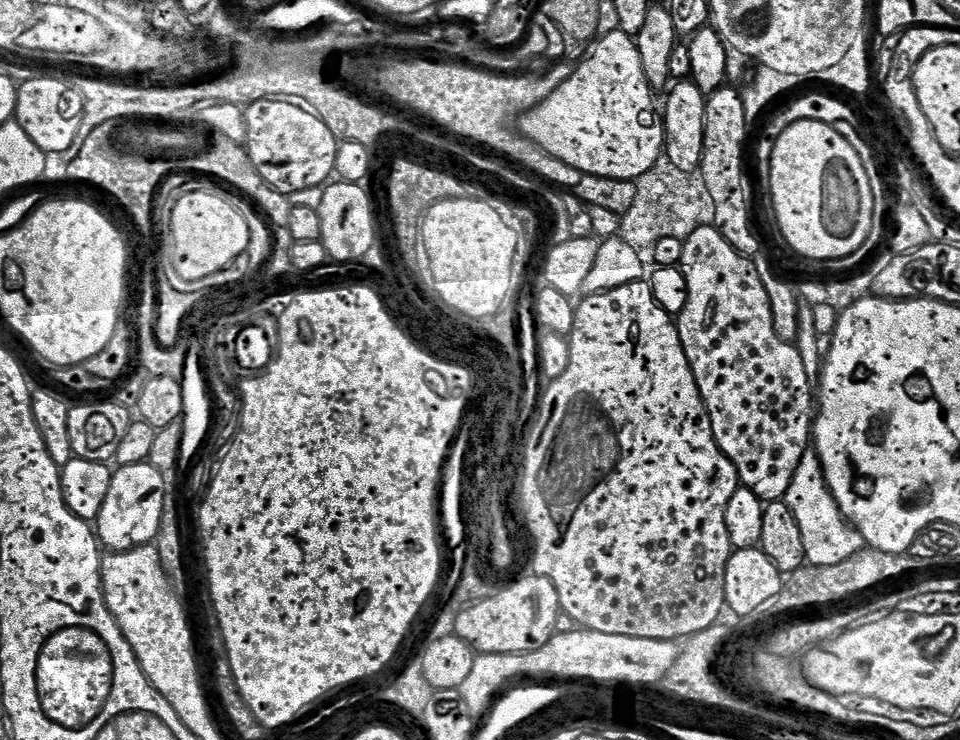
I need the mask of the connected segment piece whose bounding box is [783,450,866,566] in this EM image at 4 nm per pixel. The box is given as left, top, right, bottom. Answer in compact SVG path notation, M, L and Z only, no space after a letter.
M810 450L802 462L798 462L798 470L794 470L794 482L790 482L790 490L784 495L783 501L790 506L802 530L802 543L806 546L806 561L809 565L834 566L838 562L846 562L846 558L854 558L854 554L866 547L860 531L842 514L815 451Z

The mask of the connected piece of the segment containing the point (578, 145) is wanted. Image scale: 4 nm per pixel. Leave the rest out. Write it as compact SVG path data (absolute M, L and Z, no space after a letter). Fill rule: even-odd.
M619 30L606 32L550 98L519 117L518 131L585 176L637 181L661 163L664 121L658 118L658 100L646 82L635 39Z

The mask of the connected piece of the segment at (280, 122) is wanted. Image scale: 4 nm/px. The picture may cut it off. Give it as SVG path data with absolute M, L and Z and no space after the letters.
M262 99L248 104L245 116L248 153L258 174L270 186L291 195L300 190L321 188L331 181L335 175L340 141L317 115L295 101Z

